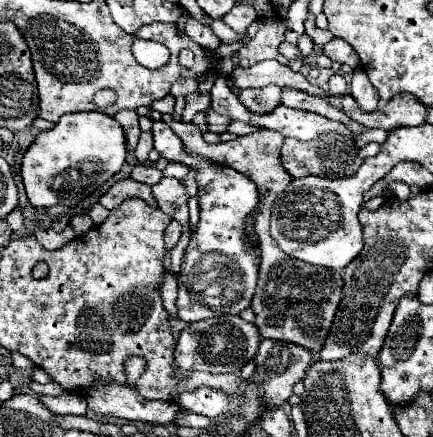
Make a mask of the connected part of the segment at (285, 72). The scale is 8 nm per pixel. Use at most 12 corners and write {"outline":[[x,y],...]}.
{"outline":[[279,61],[237,67],[229,81],[237,89],[277,85],[327,95]]}

